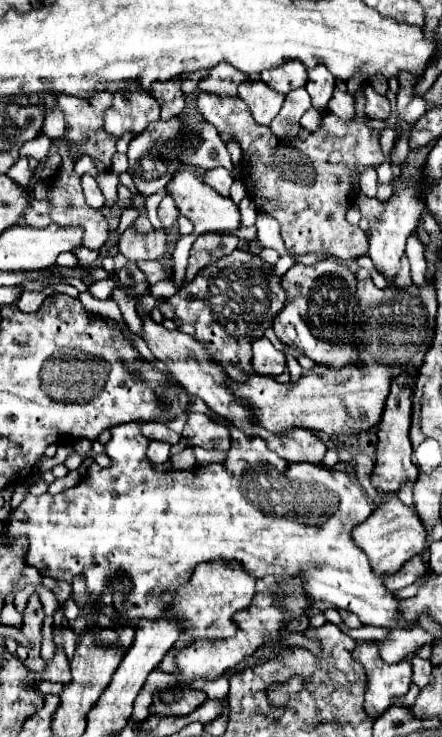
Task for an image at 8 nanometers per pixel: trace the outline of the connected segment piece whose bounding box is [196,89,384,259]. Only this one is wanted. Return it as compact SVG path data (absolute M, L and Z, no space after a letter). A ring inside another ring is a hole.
M362 89L354 99L356 99L356 121L346 123L334 115L334 125L330 125L333 114L324 112L321 117L320 131L315 131L314 135L304 133L300 139L280 139L280 137L270 136L274 135L270 127L260 127L252 119L252 115L248 115L248 107L244 107L244 101L240 97L220 97L216 93L200 93L196 101L198 113L206 121L216 125L224 141L234 137L240 143L244 156L242 157L242 183L246 185L246 193L256 203L260 213L266 213L278 219L282 227L282 241L286 249L292 253L298 253L298 255L328 253L338 259L356 259L356 257L368 255L368 235L360 227L354 227L348 221L344 221L344 213L352 201L348 199L352 193L348 179L354 167L356 169L378 167L384 161L384 153L380 149L380 133L366 125L368 117L364 113Z

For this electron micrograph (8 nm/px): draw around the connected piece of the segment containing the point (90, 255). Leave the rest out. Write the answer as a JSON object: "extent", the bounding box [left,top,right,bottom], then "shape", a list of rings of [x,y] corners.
{"extent":[72,247,100,267],"shape":[[[86,247],[74,249],[72,252],[77,257],[80,267],[90,267],[90,265],[92,265],[92,263],[98,259],[98,255],[100,255],[100,251],[94,251],[94,249],[86,249]]]}

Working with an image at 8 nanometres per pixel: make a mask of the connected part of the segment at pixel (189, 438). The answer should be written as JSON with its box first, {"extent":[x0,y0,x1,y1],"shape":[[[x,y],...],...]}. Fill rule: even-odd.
{"extent":[180,413,230,449],"shape":[[[190,413],[180,433],[182,447],[204,447],[204,449],[230,449],[230,431],[222,425],[216,425],[202,413]]]}

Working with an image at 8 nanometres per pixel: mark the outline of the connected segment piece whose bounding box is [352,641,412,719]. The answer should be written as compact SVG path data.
M358 641L354 649L354 659L364 667L368 687L364 713L370 719L378 719L390 705L396 703L402 695L408 693L412 683L412 663L408 659L388 665L380 659L376 643Z

